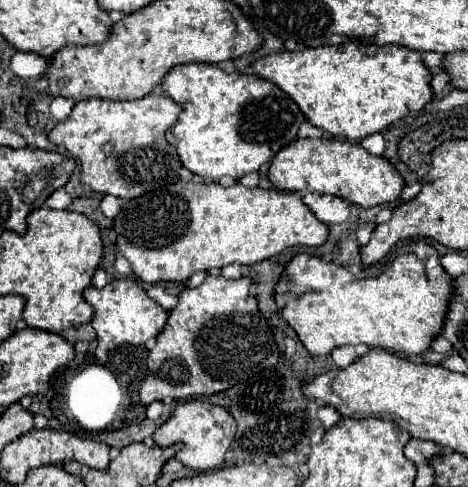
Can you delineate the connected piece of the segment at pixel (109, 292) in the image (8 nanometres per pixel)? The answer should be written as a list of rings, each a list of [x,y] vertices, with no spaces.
[[[118,279],[118,281],[110,281],[108,285],[104,285],[102,289],[96,287],[86,287],[84,289],[84,299],[94,307],[94,317],[92,317],[92,327],[96,331],[96,359],[100,363],[108,361],[108,353],[122,345],[122,343],[130,343],[130,345],[142,345],[144,341],[156,337],[162,327],[166,325],[166,317],[168,311],[164,311],[156,301],[152,301],[134,281],[130,279]]]

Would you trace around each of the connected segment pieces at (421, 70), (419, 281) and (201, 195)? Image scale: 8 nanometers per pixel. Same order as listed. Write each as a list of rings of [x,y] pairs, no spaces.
[[[348,41],[342,47],[284,51],[256,59],[250,69],[290,95],[314,127],[348,141],[380,133],[410,111],[420,111],[432,99],[432,73],[416,51],[402,45],[376,47]]]
[[[412,241],[404,245],[404,253],[398,255],[386,271],[372,279],[358,279],[338,263],[326,263],[320,257],[296,253],[274,287],[274,301],[280,315],[298,333],[310,355],[328,355],[334,347],[360,343],[400,355],[420,355],[430,349],[432,337],[440,333],[450,295],[452,277],[442,269],[438,251],[424,241]]]
[[[176,181],[162,191],[152,191],[124,203],[114,217],[114,225],[122,225],[122,233],[116,237],[118,251],[128,259],[138,279],[146,283],[158,281],[186,281],[196,271],[220,269],[230,263],[252,265],[272,255],[278,255],[286,247],[294,245],[322,245],[328,237],[328,225],[318,221],[314,213],[302,203],[300,193],[284,193],[276,189],[248,189],[240,183],[222,187],[218,183],[194,183]]]

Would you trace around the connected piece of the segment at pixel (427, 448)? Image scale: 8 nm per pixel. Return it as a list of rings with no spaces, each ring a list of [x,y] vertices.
[[[410,439],[404,447],[404,455],[414,463],[414,465],[424,465],[428,463],[434,455],[438,455],[438,445],[432,441],[422,441],[422,439]]]

